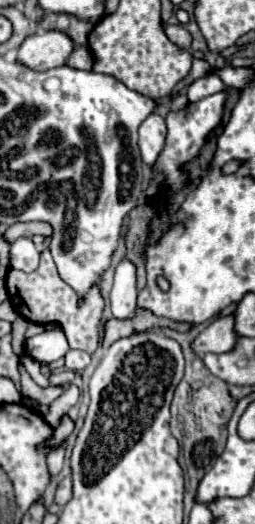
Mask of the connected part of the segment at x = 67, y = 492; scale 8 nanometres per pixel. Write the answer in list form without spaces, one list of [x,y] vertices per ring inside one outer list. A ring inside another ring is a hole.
[[[62,478],[58,488],[56,488],[56,496],[54,496],[54,502],[58,506],[64,506],[68,500],[72,498],[72,478]]]

